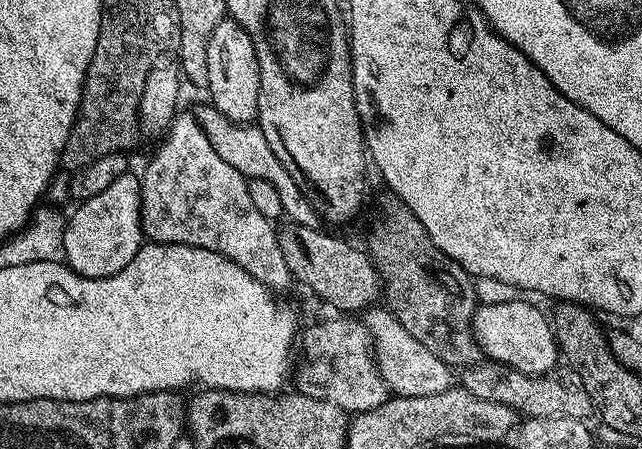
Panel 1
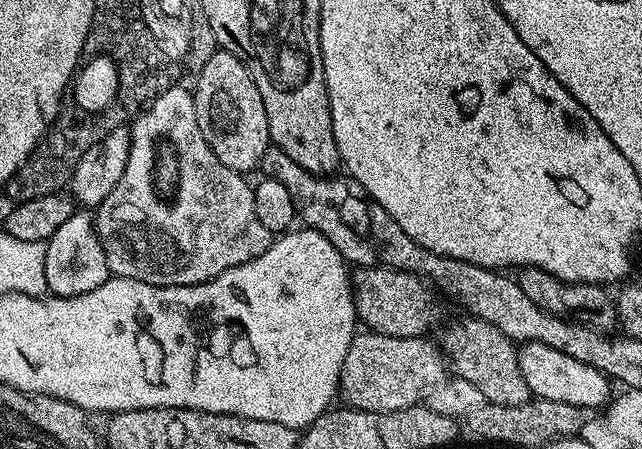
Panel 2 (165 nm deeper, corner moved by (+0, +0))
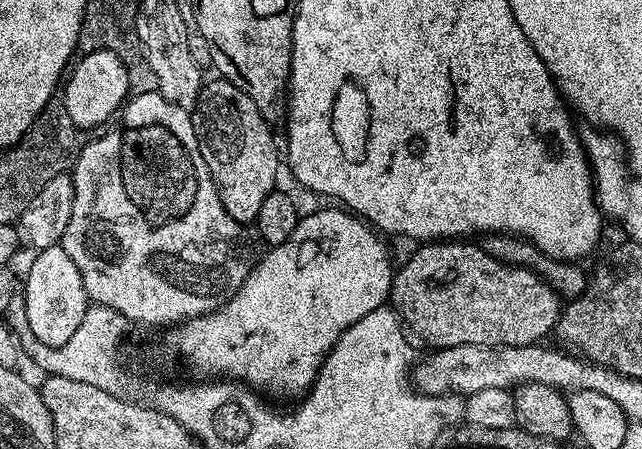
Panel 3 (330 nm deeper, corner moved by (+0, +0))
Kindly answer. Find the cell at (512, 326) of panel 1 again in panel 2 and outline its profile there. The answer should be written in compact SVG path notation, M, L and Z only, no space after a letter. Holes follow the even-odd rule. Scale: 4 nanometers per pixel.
M530 340L521 343L518 348L520 369L530 386L533 397L550 402L566 402L582 410L599 409L609 403L612 386L609 377L589 363L579 362L578 359L564 354L562 350L554 350L554 346L546 346L541 340Z

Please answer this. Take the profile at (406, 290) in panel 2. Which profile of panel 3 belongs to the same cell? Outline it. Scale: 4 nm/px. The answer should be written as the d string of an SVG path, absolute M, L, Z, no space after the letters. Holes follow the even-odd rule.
M424 242L417 248L420 249L401 268L395 269L390 304L401 321L429 344L429 349L467 344L491 348L526 346L539 344L545 339L543 336L553 335L560 320L562 297L538 274L490 258L476 242Z

